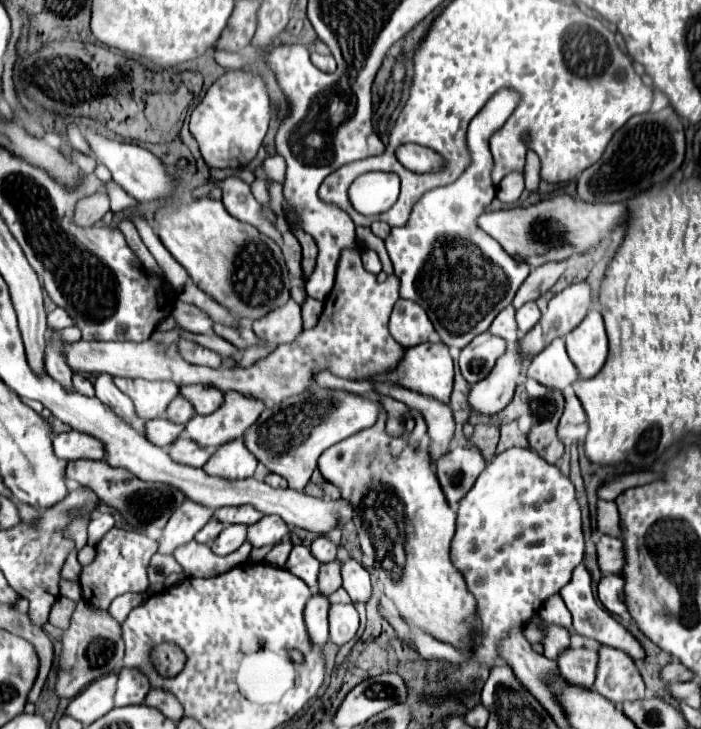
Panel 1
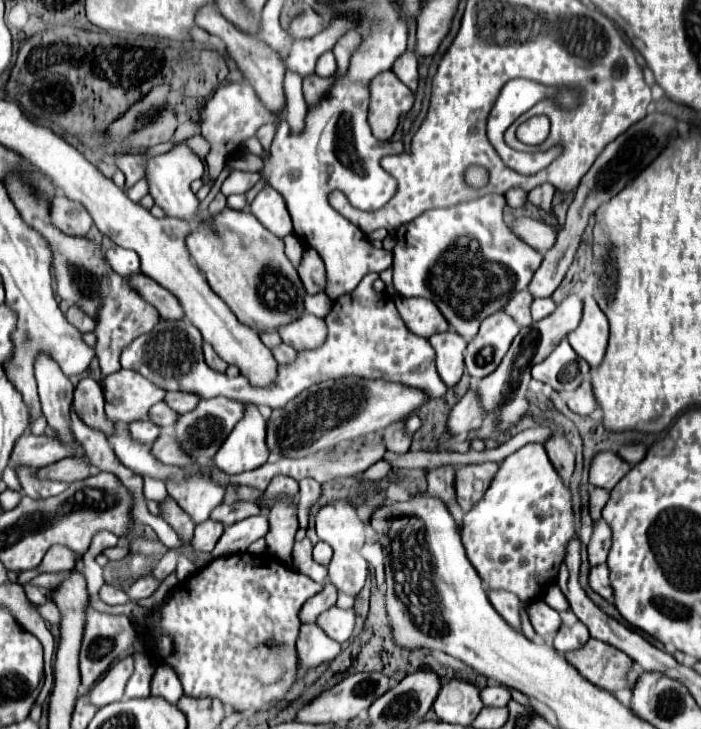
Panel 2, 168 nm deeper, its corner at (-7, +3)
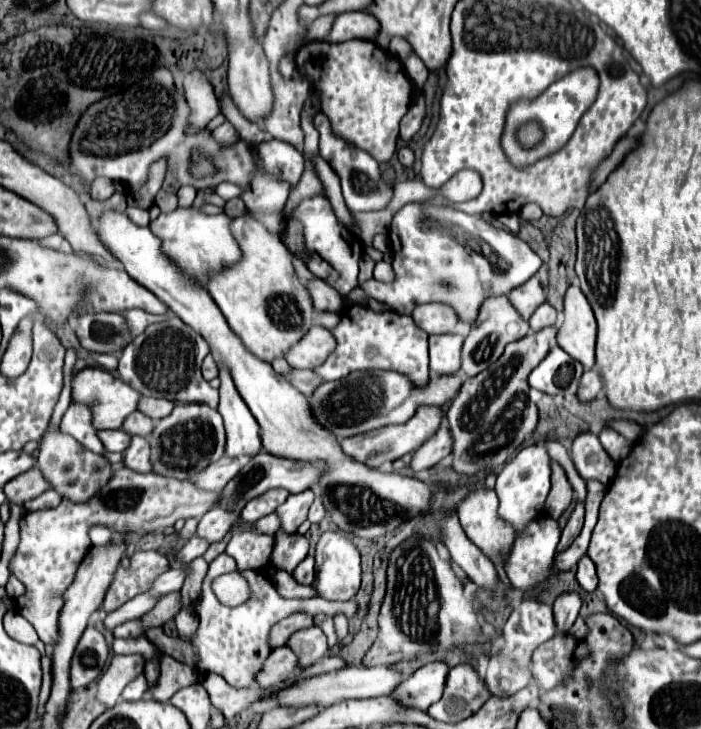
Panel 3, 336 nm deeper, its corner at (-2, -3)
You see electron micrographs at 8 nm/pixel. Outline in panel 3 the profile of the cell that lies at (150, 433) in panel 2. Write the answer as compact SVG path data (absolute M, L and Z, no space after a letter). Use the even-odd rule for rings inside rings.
M123 429L99 431L99 437L101 437L103 445L109 451L115 451L115 453L123 453L123 449L127 449L127 445L131 443L131 435L129 433L123 433Z

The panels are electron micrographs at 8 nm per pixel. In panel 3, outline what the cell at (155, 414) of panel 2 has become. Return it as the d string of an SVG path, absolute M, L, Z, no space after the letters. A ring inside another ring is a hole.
M139 411L131 413L123 423L123 429L129 435L141 435L141 437L149 437L153 427L155 427L155 421L151 417L147 417L145 413L139 413Z

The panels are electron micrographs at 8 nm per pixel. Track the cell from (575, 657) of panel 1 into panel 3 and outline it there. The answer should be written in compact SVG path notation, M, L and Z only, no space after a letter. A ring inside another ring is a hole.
M563 593L553 603L553 615L555 615L555 627L557 635L567 635L571 631L571 625L575 623L581 607L581 597L577 593Z

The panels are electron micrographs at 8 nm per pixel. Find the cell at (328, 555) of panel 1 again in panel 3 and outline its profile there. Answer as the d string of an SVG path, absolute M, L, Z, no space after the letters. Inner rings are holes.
M307 555L295 569L293 577L303 583L303 585L311 585L315 581L315 557L313 555Z

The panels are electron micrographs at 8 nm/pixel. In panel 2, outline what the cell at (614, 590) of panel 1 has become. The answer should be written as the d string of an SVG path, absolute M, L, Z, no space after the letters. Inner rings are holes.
M604 563L590 567L590 575L588 575L588 585L600 595L604 597L608 603L612 603L612 587L610 587L610 579L608 579L608 567Z

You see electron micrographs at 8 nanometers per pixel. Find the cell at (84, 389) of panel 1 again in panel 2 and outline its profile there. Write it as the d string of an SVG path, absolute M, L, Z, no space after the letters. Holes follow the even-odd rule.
M86 377L74 389L74 413L92 429L102 431L106 437L114 435L114 427L104 413L104 393L100 383Z

